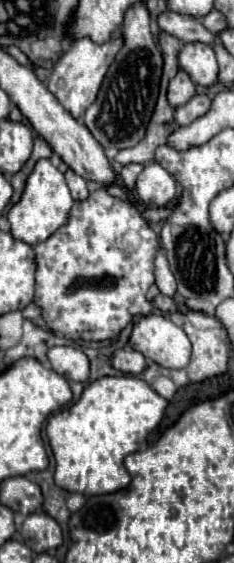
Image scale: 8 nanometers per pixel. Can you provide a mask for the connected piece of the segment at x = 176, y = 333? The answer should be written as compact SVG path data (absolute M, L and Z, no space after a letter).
M145 315L135 323L129 345L167 369L183 369L191 357L191 343L181 327L165 315Z

